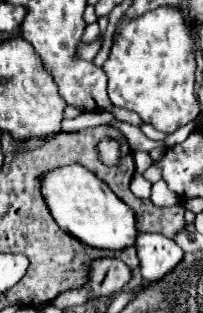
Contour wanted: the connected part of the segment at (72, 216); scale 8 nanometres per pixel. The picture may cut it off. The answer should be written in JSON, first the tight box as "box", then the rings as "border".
{"box":[42,164,138,250],"border":[[[80,164],[62,166],[48,172],[42,180],[42,192],[58,226],[80,242],[102,250],[124,250],[136,244],[138,228],[132,208],[128,208],[102,180]]]}

